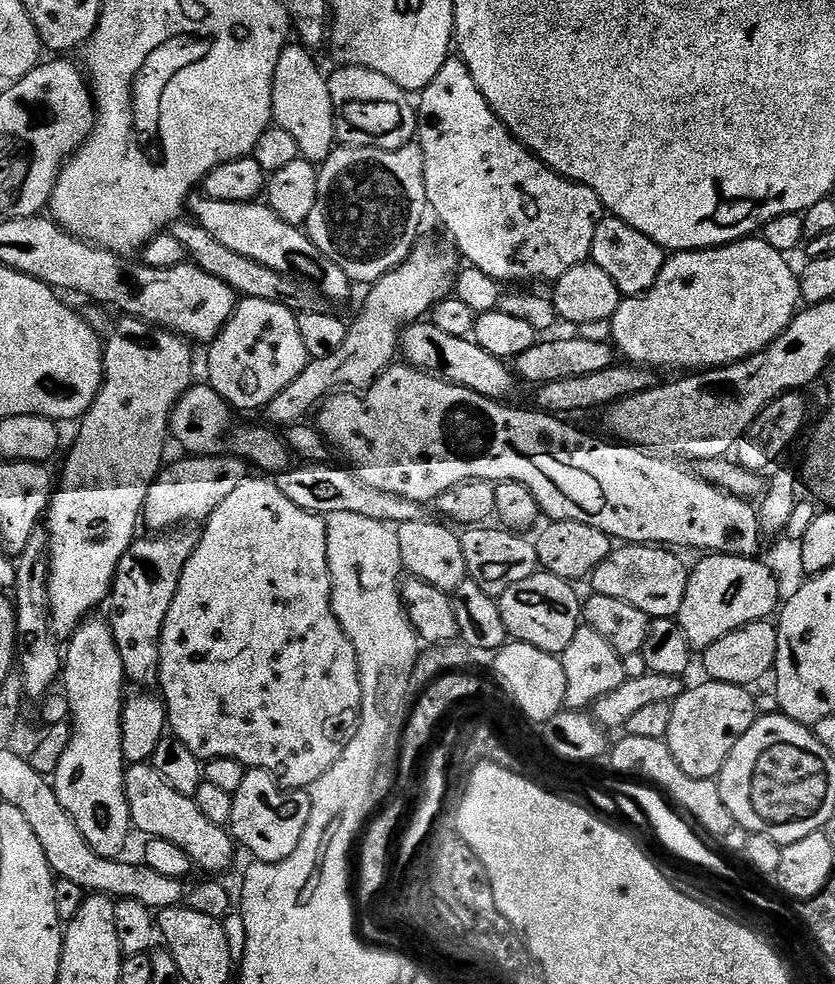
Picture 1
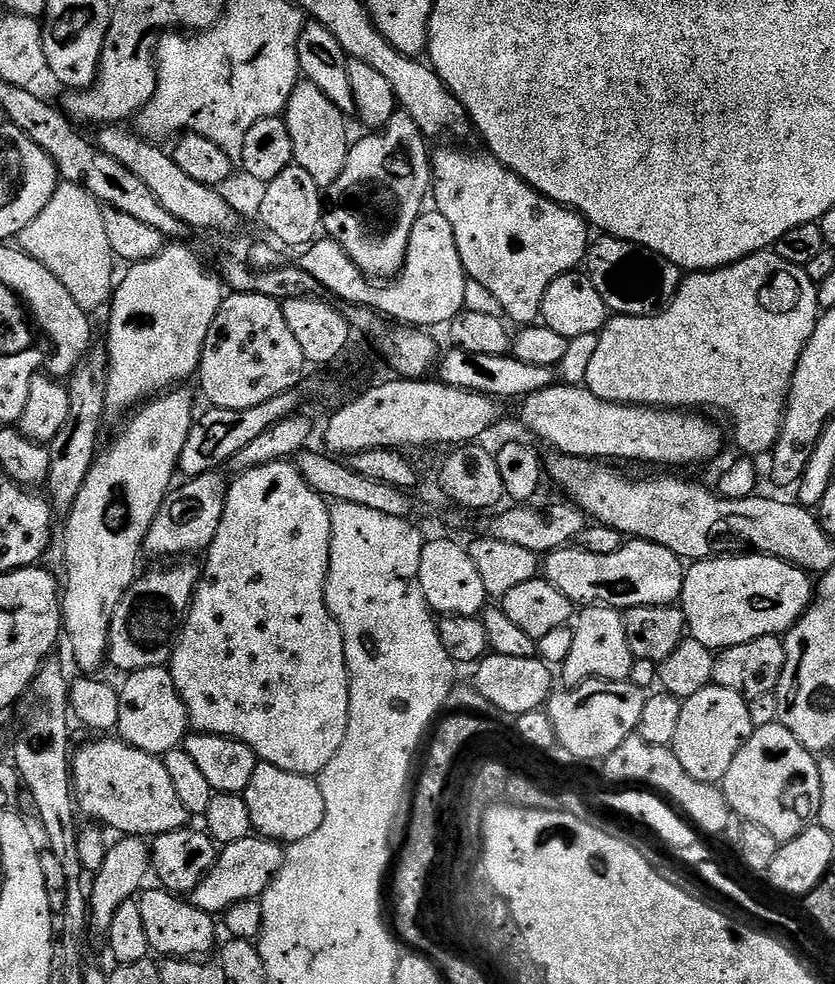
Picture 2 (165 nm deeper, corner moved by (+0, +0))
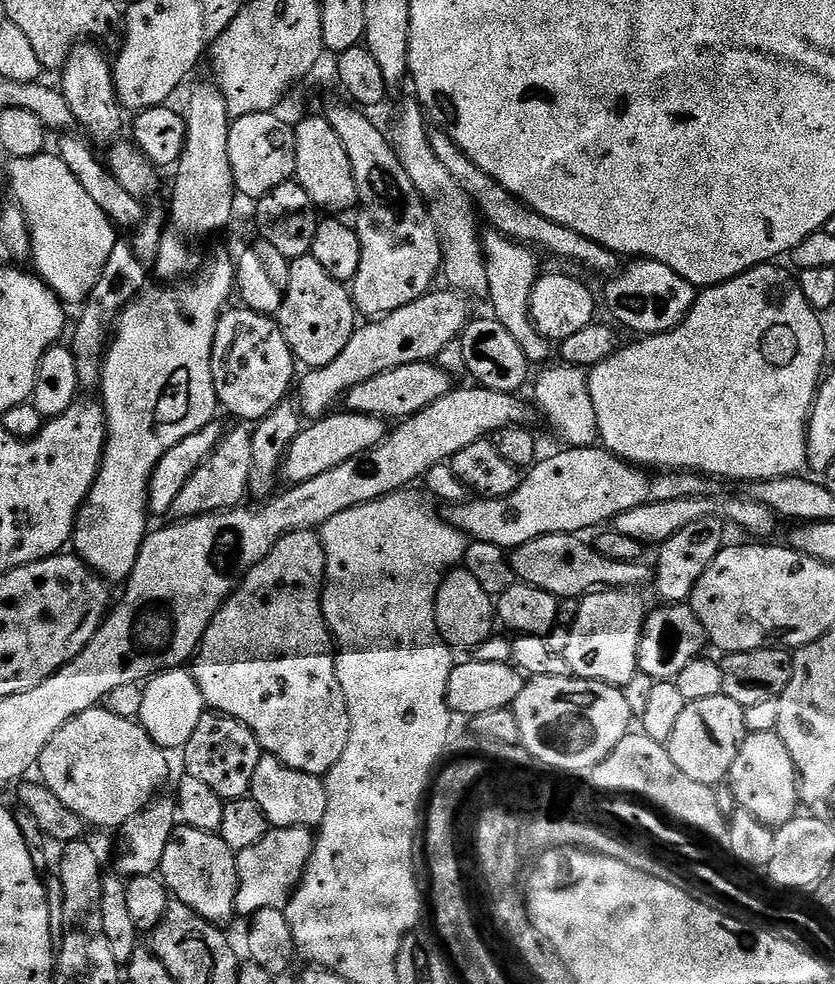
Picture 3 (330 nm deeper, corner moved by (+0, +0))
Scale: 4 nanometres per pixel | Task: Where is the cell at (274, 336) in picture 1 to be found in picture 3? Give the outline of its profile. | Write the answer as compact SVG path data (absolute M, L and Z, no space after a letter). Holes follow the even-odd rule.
M237 306L238 308L229 307L227 310L220 313L220 321L218 326L214 330L214 350L212 351L212 373L214 374L214 390L216 391L216 403L221 409L224 408L232 416L237 416L237 421L248 422L244 420L252 420L251 422L259 422L264 419L264 417L270 415L272 411L276 409L277 406L284 400L289 399L290 393L288 391L293 391L294 381L297 379L298 371L298 361L296 355L290 350L290 346L286 342L286 334L282 334L279 323L271 315L264 315L262 313L255 312L245 306Z

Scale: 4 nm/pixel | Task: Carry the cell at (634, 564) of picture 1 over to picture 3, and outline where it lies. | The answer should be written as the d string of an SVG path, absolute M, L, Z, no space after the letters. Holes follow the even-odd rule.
M576 534L543 536L534 542L526 542L511 553L512 570L521 584L529 584L538 590L546 590L561 601L575 601L590 592L622 588L639 589L639 584L649 583L650 568L644 562L614 562L598 554L591 543L583 544Z

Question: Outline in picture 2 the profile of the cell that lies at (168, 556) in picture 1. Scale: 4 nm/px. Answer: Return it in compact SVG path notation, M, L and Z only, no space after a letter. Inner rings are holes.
M220 470L204 472L201 476L185 479L181 488L176 486L169 491L144 539L147 555L188 558L191 552L203 553L212 545L214 534L218 534L218 526L222 522L230 483L229 477L222 473Z

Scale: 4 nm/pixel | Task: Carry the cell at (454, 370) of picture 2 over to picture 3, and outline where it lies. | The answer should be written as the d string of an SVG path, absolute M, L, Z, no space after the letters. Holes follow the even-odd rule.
M414 362L406 366L398 366L394 370L386 370L348 391L346 397L347 411L379 416L385 422L396 422L426 410L438 398L453 391L452 376L436 362Z

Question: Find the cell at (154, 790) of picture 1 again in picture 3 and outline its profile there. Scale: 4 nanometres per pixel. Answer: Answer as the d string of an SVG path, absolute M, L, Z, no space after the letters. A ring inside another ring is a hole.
M97 706L86 710L82 714L78 714L70 722L66 722L66 726L62 726L58 730L58 734L54 734L54 738L50 738L46 750L42 750L42 754L40 755L38 765L38 773L40 772L40 775L38 776L42 783L58 796L59 801L64 806L69 807L74 814L84 820L85 825L92 827L93 824L96 828L112 828L112 830L118 830L127 820L134 818L134 814L138 814L143 808L147 808L153 800L157 799L159 792L156 791L168 780L169 753L165 749L159 748L150 738L150 734L146 734L146 730L133 717L131 720L128 716L119 716L118 713L111 712L110 709L104 707L108 706Z

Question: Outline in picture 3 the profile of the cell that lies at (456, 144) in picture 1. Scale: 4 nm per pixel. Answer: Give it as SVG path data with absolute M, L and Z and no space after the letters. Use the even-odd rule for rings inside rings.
M495 230L485 231L482 239L484 241L484 257L488 262L488 277L490 278L487 299L492 300L491 315L498 322L502 322L502 326L506 326L506 330L510 330L514 342L518 342L518 346L522 346L522 354L526 354L528 361L551 361L553 359L551 356L554 356L553 341L547 340L537 330L530 315L532 291L542 275L539 260L541 257L529 245L514 241L509 236L504 236Z

